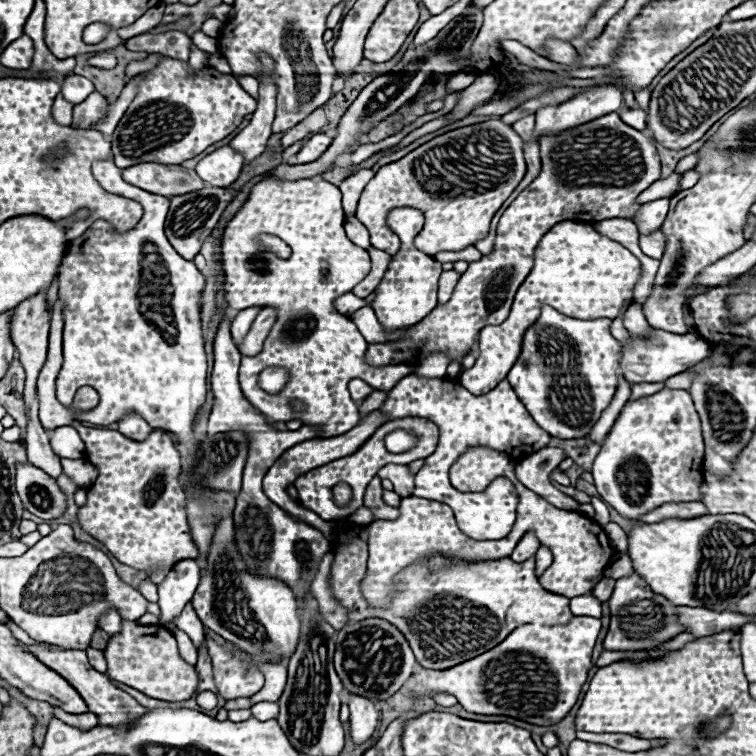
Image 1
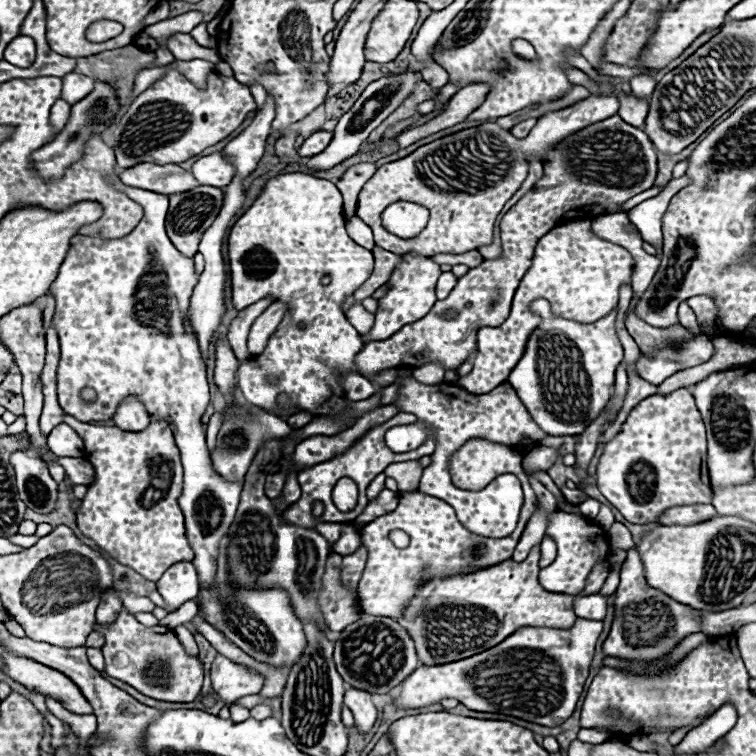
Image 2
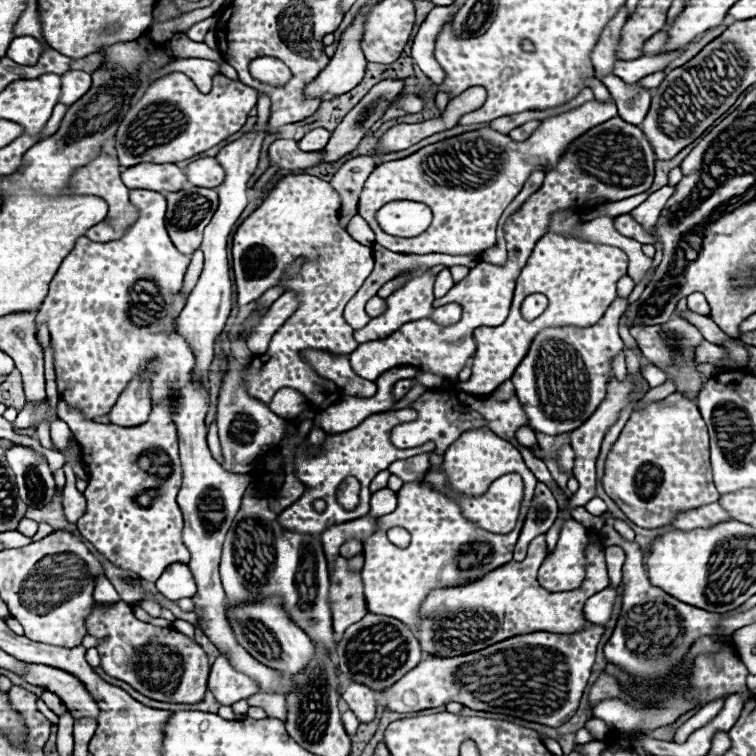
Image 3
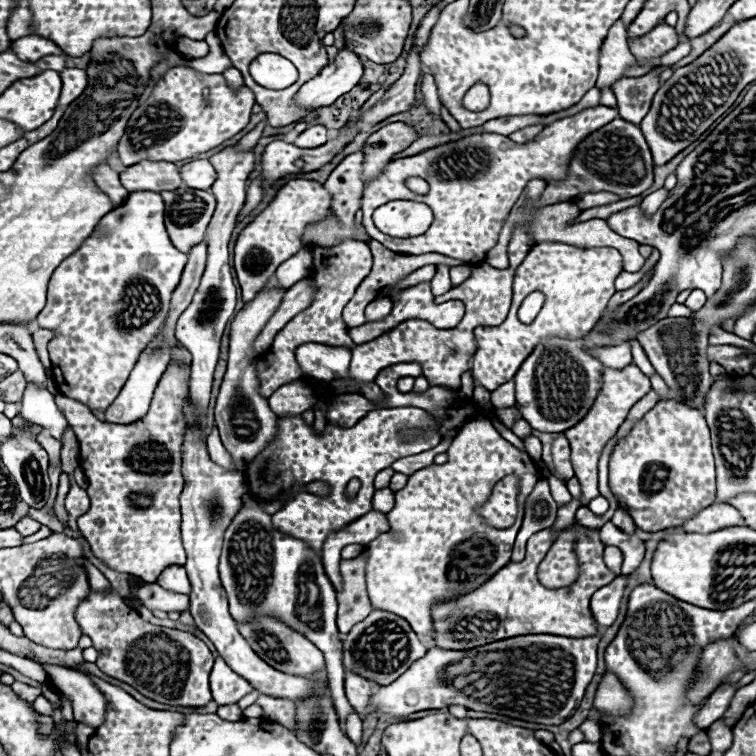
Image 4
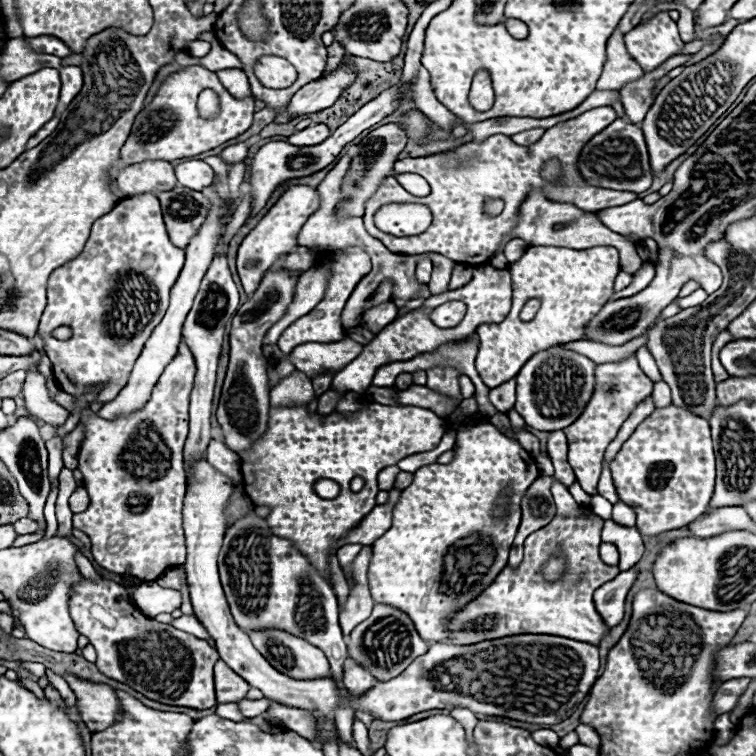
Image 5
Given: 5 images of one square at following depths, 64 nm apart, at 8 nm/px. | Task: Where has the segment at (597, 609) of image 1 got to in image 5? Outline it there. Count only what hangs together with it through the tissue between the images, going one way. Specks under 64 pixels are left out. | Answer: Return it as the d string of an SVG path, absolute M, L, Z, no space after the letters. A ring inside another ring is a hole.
M630 568L628 572L620 572L614 580L606 582L594 592L594 604L600 616L608 626L618 626L624 618L624 608L626 608L626 596L632 588L632 584L638 578L638 570Z

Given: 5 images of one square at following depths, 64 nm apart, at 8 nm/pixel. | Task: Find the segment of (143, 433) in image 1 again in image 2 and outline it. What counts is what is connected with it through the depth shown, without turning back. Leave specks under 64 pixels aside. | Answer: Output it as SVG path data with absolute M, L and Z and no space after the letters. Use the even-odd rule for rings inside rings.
M128 396L120 402L120 406L118 406L116 414L112 416L112 420L122 430L138 432L138 430L144 430L148 426L150 416L144 410L144 404L136 396Z

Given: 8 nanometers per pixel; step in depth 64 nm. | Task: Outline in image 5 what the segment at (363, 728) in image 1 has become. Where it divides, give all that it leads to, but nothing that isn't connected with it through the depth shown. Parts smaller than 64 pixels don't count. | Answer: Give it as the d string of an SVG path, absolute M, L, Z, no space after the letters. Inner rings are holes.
M348 658L344 662L344 678L342 678L342 682L350 692L364 692L370 686L374 686L376 678L372 678L370 670L364 670L364 666L360 666L352 658Z

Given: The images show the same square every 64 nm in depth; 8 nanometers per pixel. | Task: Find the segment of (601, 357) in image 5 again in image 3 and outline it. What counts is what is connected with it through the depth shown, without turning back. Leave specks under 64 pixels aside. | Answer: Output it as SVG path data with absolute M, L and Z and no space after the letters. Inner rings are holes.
M624 350L612 358L612 374L616 378L620 378L620 380L626 376L626 356L624 356Z

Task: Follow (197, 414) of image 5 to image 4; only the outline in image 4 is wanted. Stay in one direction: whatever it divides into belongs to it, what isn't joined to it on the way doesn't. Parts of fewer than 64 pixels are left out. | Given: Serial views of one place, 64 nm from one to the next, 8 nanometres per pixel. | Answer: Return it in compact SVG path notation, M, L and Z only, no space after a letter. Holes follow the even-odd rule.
M234 146L224 148L222 152L214 154L212 166L218 172L218 178L212 186L212 194L216 196L216 212L212 216L212 222L208 224L206 230L206 242L208 242L208 264L206 272L202 276L202 282L194 294L192 304L182 312L178 326L176 326L176 338L182 346L188 348L192 354L192 374L190 374L190 400L194 404L194 410L198 412L198 428L208 436L208 426L206 426L206 410L210 402L210 390L212 390L212 380L214 380L214 368L218 362L220 354L220 338L224 334L224 328L234 314L236 308L236 286L230 276L230 264L228 264L228 242L230 234L236 224L236 216L240 208L244 206L246 200L246 180L248 174L254 170L254 154L252 150L238 154Z

